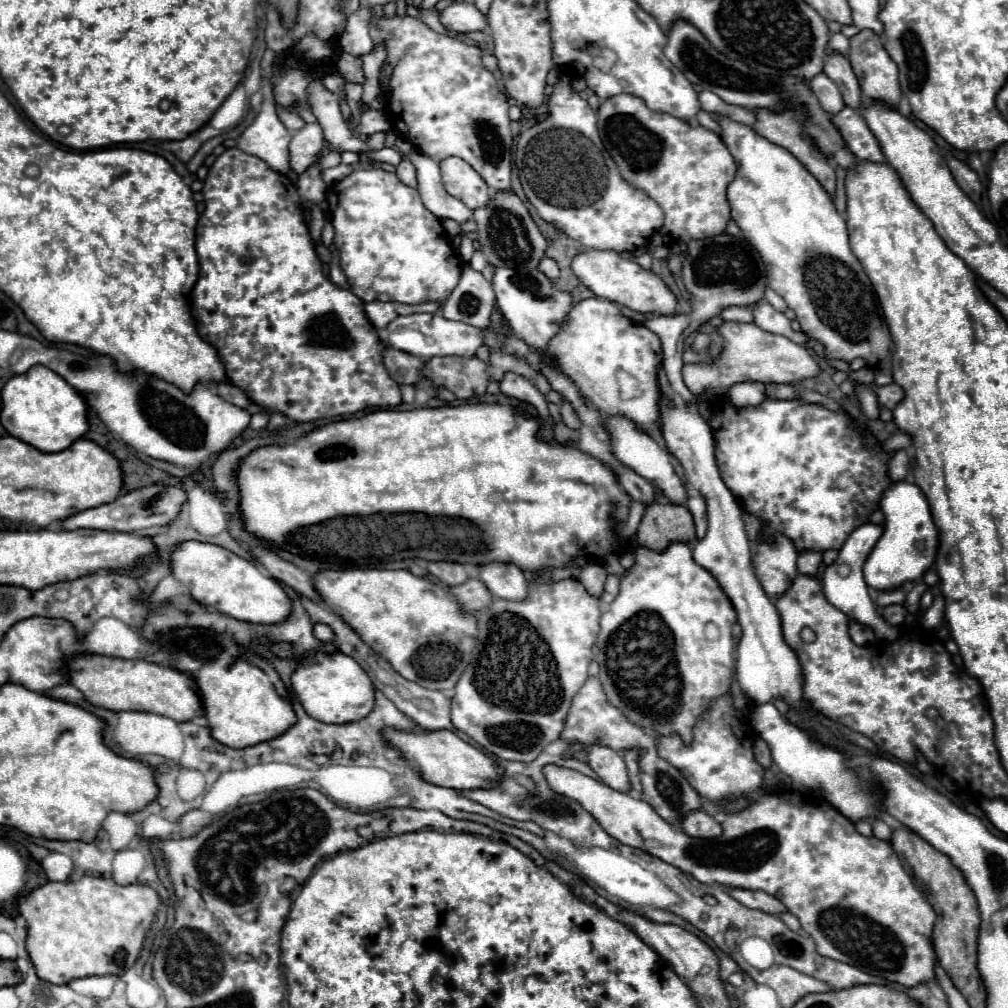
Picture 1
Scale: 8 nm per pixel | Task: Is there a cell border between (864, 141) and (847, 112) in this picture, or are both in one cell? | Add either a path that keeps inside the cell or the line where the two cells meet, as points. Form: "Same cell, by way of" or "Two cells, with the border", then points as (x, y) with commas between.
Same cell, by way of (866, 134), (846, 124), (842, 117)

